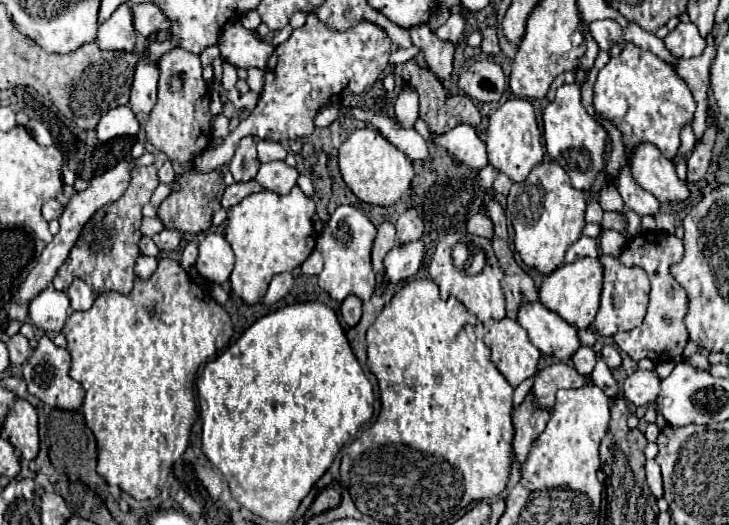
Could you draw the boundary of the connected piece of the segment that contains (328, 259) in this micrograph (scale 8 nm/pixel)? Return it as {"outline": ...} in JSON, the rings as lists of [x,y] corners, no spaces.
{"outline":[[[338,206],[326,222],[324,232],[316,238],[316,250],[324,256],[324,270],[318,276],[318,284],[334,300],[342,302],[350,294],[356,294],[360,300],[370,300],[376,284],[376,274],[370,264],[374,238],[376,226],[354,206]]]}

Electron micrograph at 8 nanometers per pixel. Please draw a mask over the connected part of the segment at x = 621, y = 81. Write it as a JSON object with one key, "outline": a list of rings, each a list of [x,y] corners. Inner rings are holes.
{"outline":[[[626,42],[622,52],[610,58],[598,72],[594,84],[594,108],[600,116],[618,126],[626,154],[640,142],[656,144],[664,158],[674,158],[680,148],[680,130],[692,122],[696,102],[682,78],[676,78],[660,58]]]}

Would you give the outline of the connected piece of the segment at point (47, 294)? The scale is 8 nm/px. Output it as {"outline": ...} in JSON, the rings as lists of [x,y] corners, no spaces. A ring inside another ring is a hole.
{"outline":[[[54,286],[44,288],[28,306],[28,316],[34,326],[44,332],[60,332],[68,318],[70,298],[66,292],[58,292]]]}

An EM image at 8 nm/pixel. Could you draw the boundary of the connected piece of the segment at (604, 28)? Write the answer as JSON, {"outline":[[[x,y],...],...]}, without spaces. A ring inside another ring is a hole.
{"outline":[[[610,18],[590,22],[590,32],[592,32],[592,38],[598,42],[600,50],[610,50],[612,44],[624,42],[622,26],[616,20],[610,20]]]}

